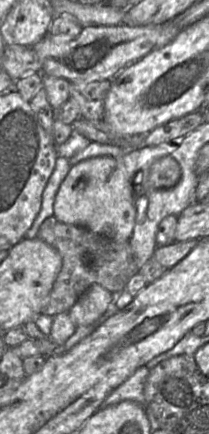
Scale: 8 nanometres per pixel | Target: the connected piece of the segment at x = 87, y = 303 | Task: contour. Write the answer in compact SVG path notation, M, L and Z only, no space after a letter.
M93 284L69 309L68 315L76 327L93 324L105 313L112 298L110 291Z

